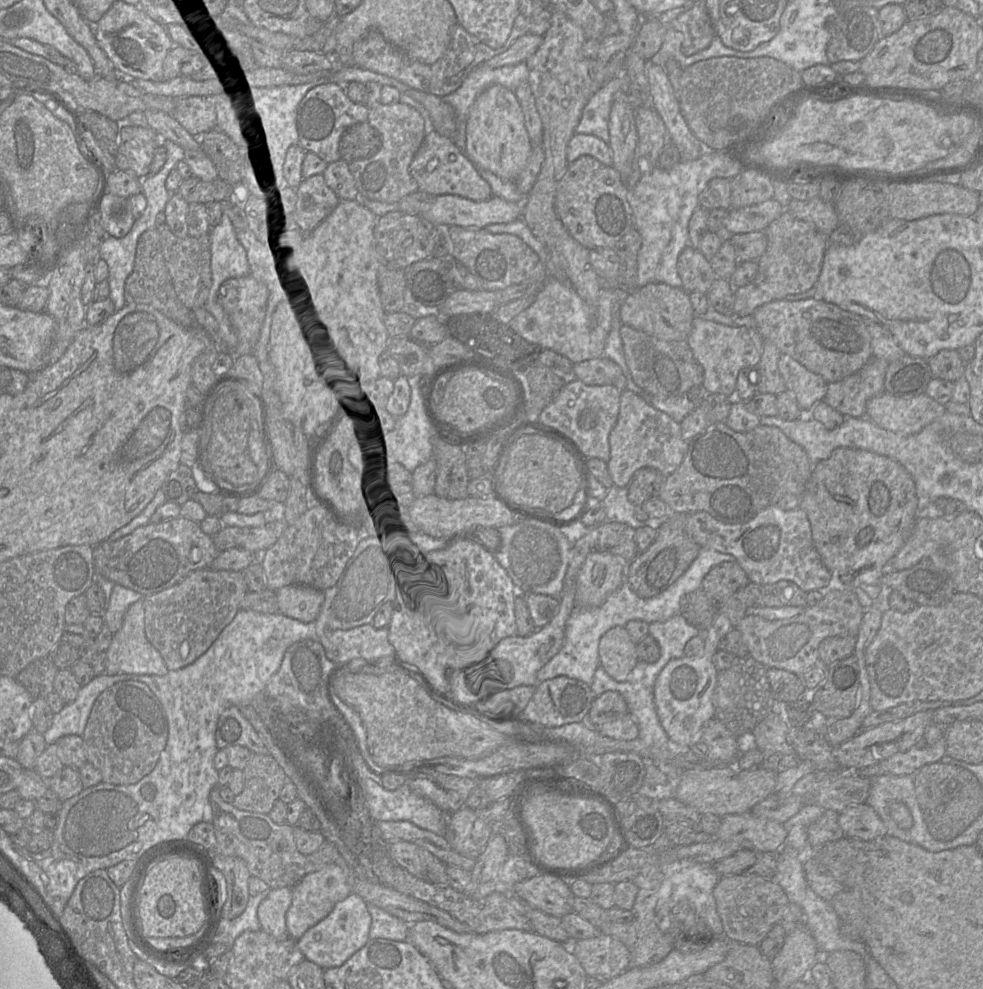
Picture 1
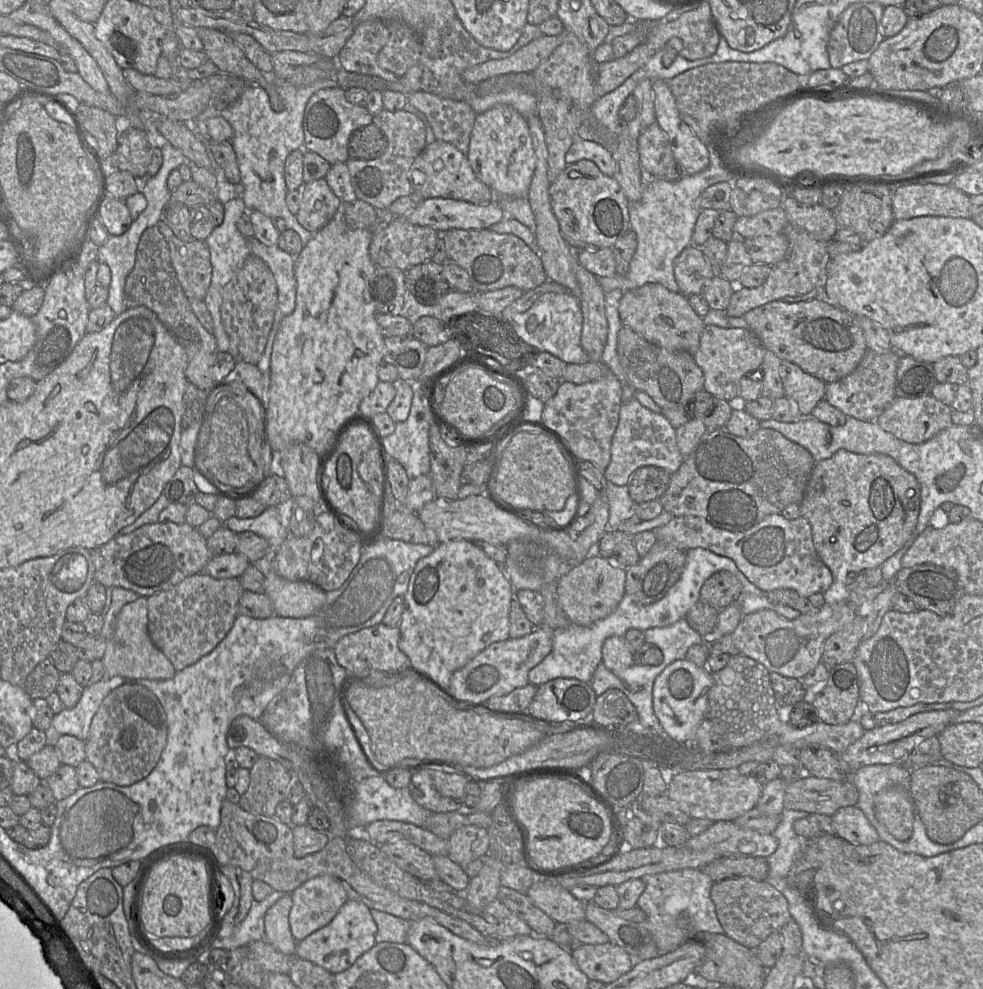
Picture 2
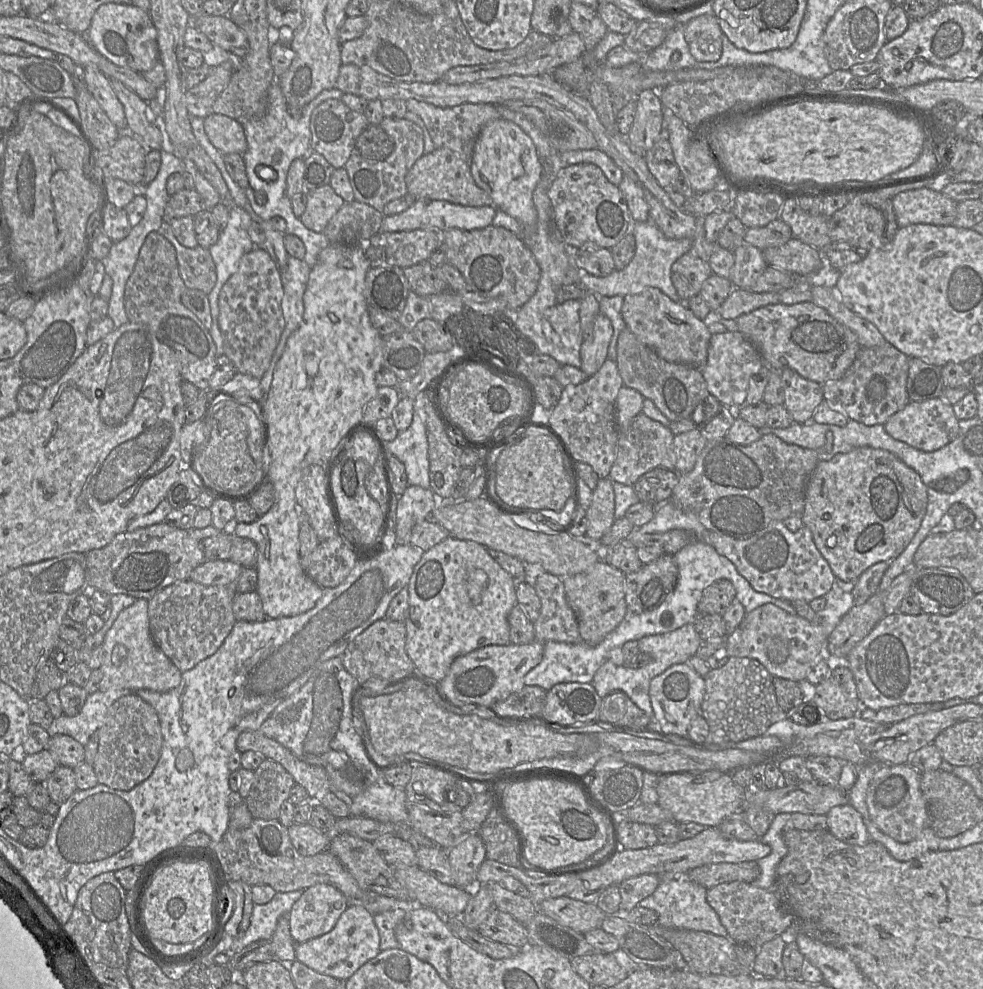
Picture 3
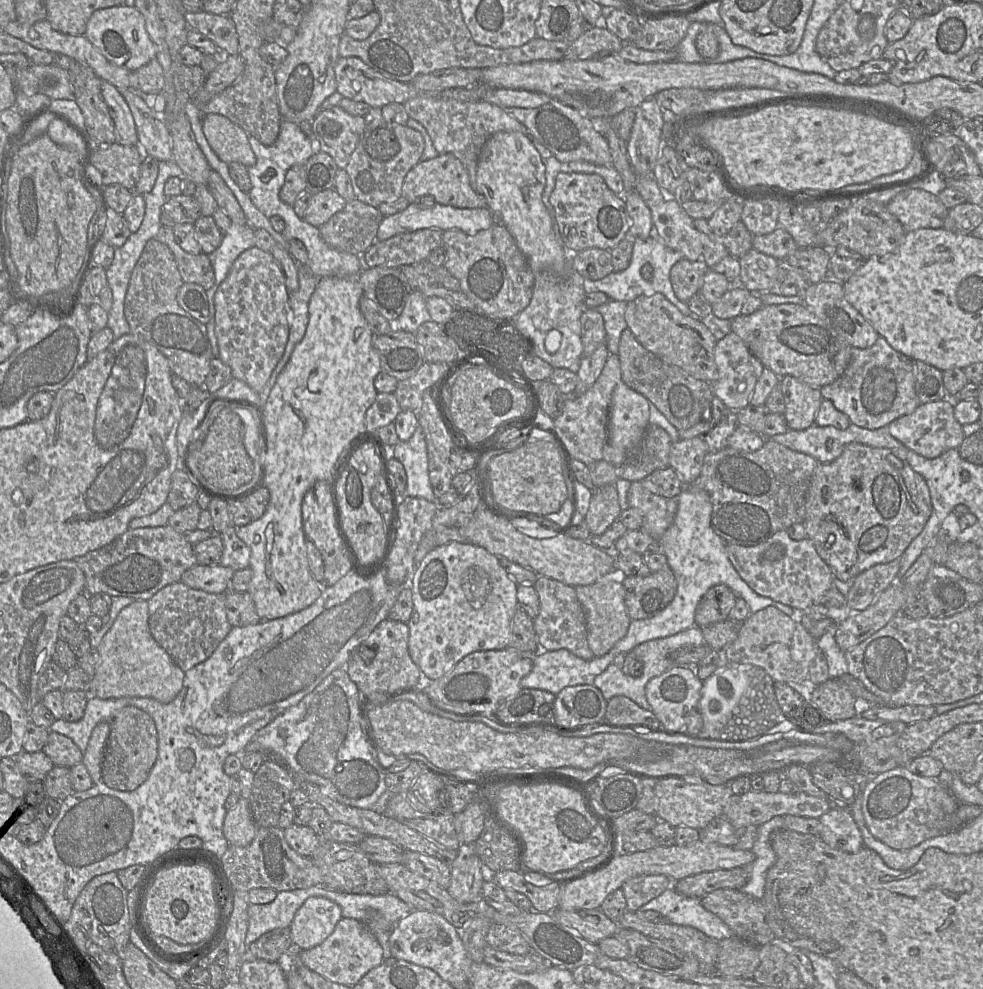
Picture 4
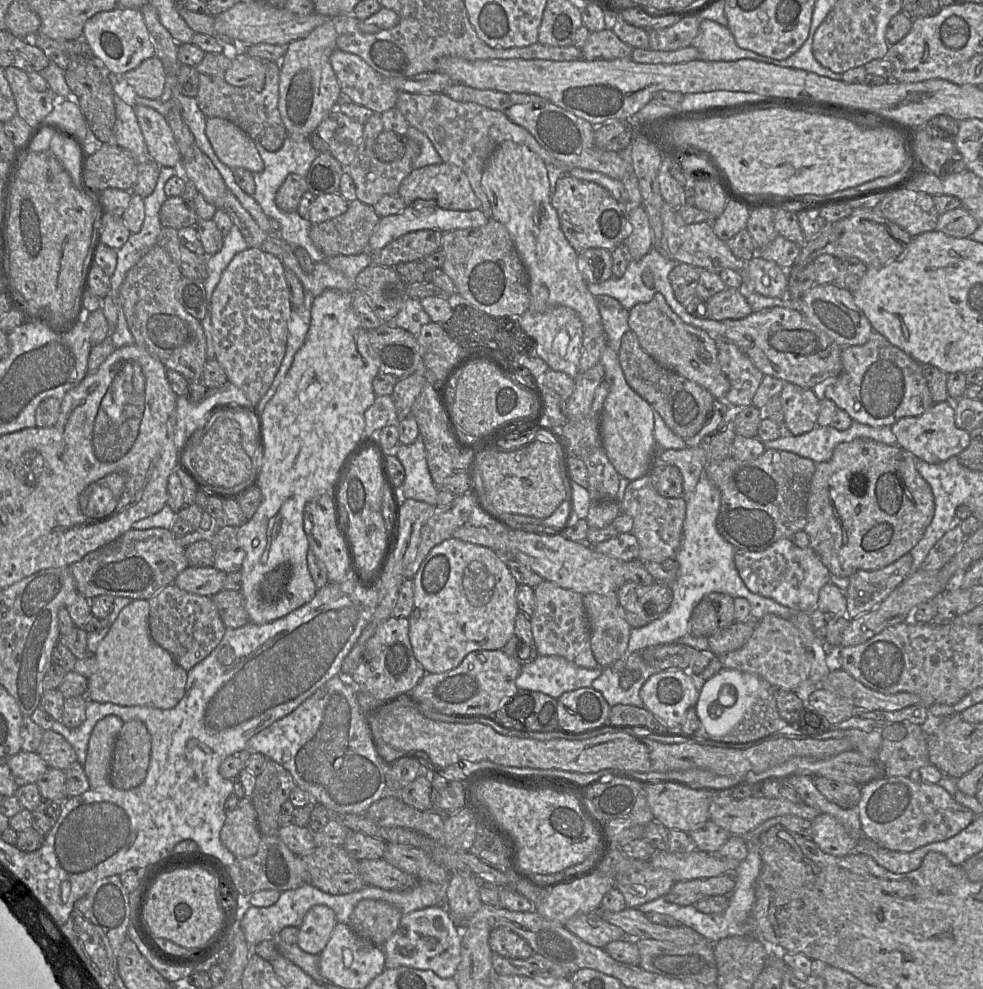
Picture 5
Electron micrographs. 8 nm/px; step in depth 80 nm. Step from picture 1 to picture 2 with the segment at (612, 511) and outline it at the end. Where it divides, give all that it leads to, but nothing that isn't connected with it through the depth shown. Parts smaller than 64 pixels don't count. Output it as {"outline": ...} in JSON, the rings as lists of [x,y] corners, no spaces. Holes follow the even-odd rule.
{"outline":[[[607,481],[601,491],[609,502],[608,530],[617,530],[621,522],[634,515],[637,504],[630,497],[627,485],[617,486]]]}

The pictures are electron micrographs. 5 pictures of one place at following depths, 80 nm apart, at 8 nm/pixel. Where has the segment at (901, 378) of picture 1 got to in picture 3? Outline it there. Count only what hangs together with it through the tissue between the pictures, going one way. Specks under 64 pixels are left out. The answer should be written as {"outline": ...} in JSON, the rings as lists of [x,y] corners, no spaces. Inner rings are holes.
{"outline":[[[909,358],[906,388],[910,401],[940,398],[944,390],[941,368],[919,358]]]}

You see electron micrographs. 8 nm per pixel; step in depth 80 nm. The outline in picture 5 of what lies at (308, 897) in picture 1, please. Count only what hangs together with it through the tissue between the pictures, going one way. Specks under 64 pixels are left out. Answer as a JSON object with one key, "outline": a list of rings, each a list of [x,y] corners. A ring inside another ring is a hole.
{"outline":[[[326,905],[311,907],[299,926],[297,945],[310,954],[320,954],[337,923],[334,911]]]}

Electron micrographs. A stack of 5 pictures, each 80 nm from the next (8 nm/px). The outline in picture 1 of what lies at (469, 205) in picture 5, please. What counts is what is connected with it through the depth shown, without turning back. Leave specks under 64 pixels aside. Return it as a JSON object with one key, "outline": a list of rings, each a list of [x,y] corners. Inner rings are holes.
{"outline":[[[432,131],[424,137],[423,143],[409,165],[411,176],[418,183],[418,190],[432,196],[458,195],[473,201],[484,201],[492,197],[490,185],[479,174],[479,169],[462,154],[452,139]]]}

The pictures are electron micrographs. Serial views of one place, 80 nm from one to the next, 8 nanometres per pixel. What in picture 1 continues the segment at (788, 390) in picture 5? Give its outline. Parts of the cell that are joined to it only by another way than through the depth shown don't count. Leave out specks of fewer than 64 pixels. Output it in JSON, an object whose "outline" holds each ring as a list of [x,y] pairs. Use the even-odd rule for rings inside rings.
{"outline":[[[785,353],[779,357],[778,368],[786,389],[794,393],[801,410],[809,411],[816,403],[823,401],[828,383],[820,375],[809,371]]]}

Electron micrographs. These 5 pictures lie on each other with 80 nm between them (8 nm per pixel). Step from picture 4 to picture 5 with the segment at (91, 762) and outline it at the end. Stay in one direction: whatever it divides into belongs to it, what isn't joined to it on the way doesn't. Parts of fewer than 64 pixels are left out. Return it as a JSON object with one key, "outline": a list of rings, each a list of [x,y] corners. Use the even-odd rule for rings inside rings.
{"outline":[[[115,715],[99,720],[91,733],[84,771],[90,789],[102,788],[110,784],[110,768],[117,736],[124,721]]]}

